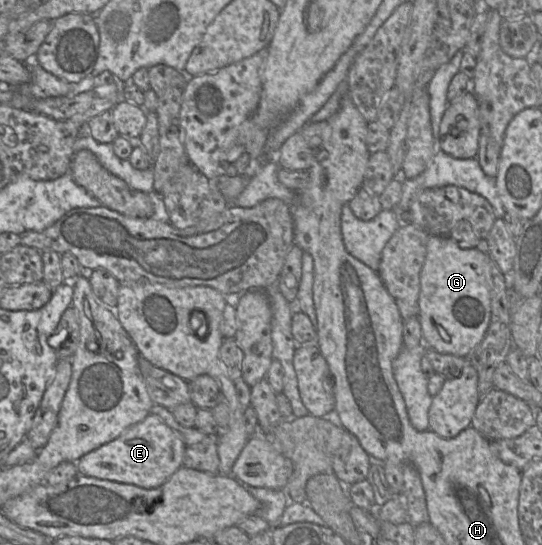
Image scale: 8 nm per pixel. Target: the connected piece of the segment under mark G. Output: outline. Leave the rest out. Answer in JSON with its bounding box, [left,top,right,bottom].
[418,236,491,357]

